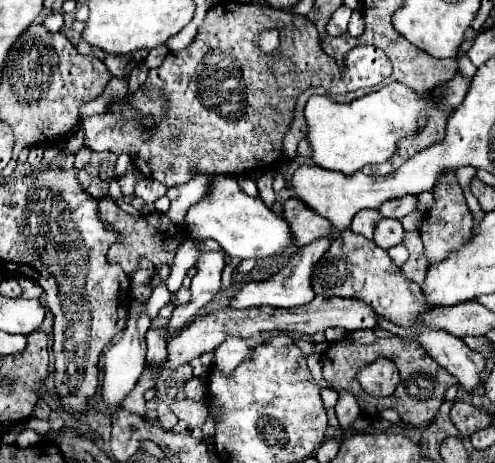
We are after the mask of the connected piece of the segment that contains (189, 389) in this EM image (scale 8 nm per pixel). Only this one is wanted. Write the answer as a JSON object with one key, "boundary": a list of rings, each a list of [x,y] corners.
{"boundary":[[[191,377],[185,383],[185,397],[191,401],[205,401],[207,399],[207,381],[201,377]]]}

